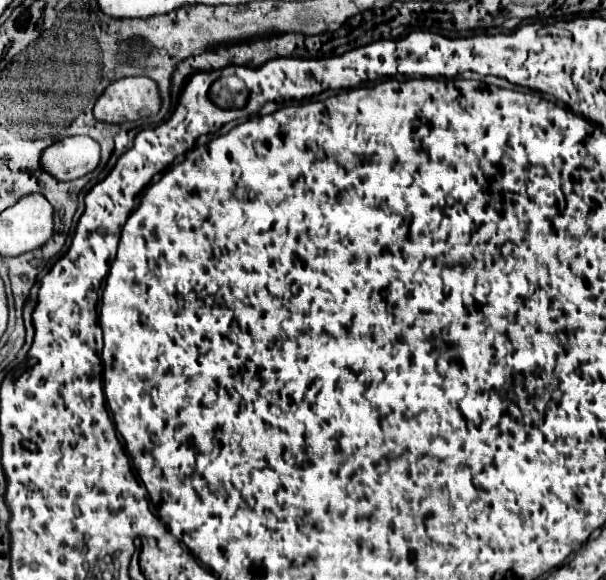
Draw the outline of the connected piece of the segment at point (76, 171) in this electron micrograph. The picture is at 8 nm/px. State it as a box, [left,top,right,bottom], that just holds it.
[42,137,100,181]

